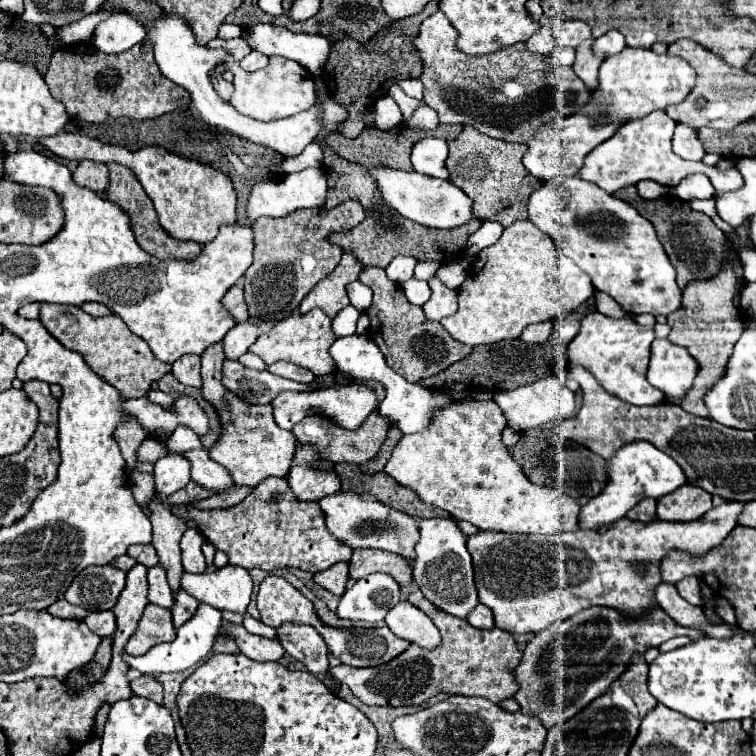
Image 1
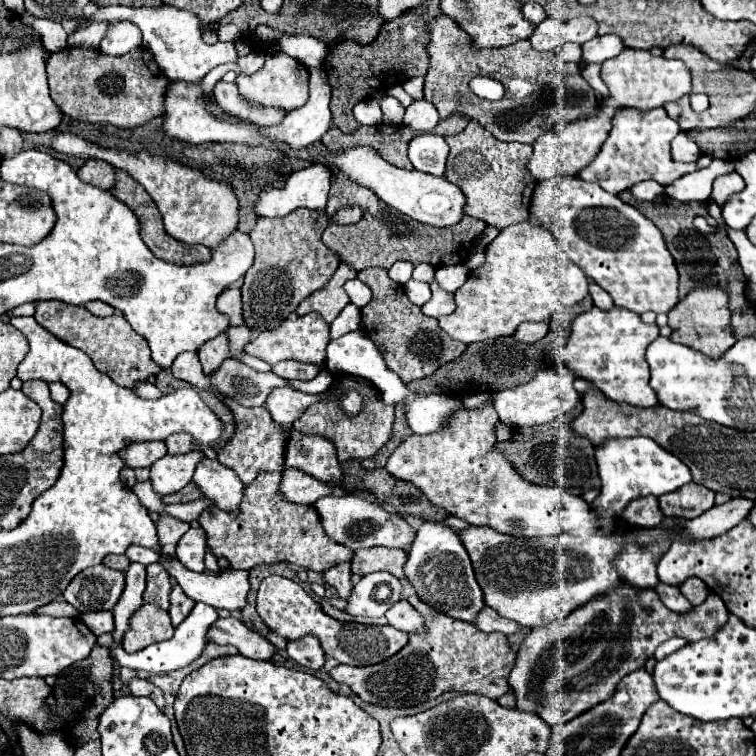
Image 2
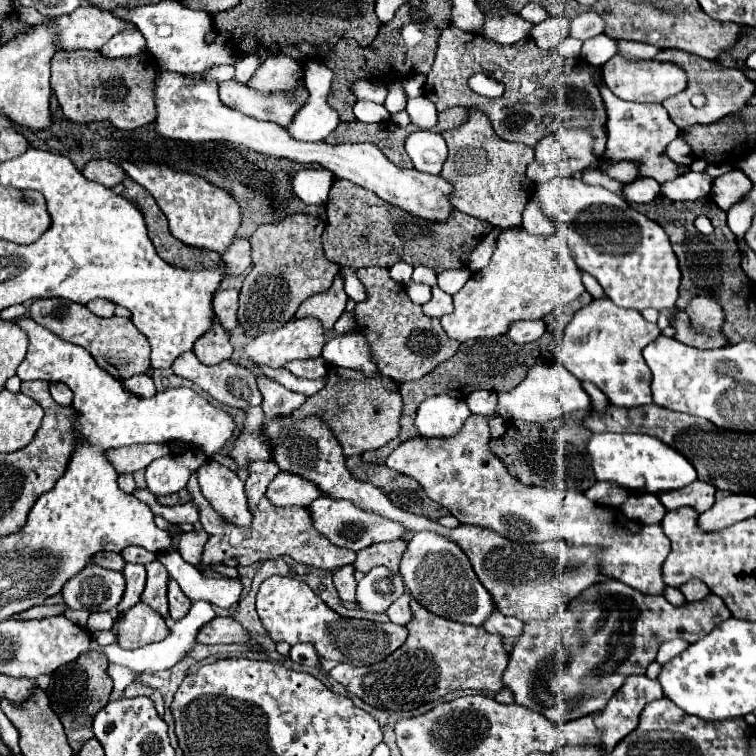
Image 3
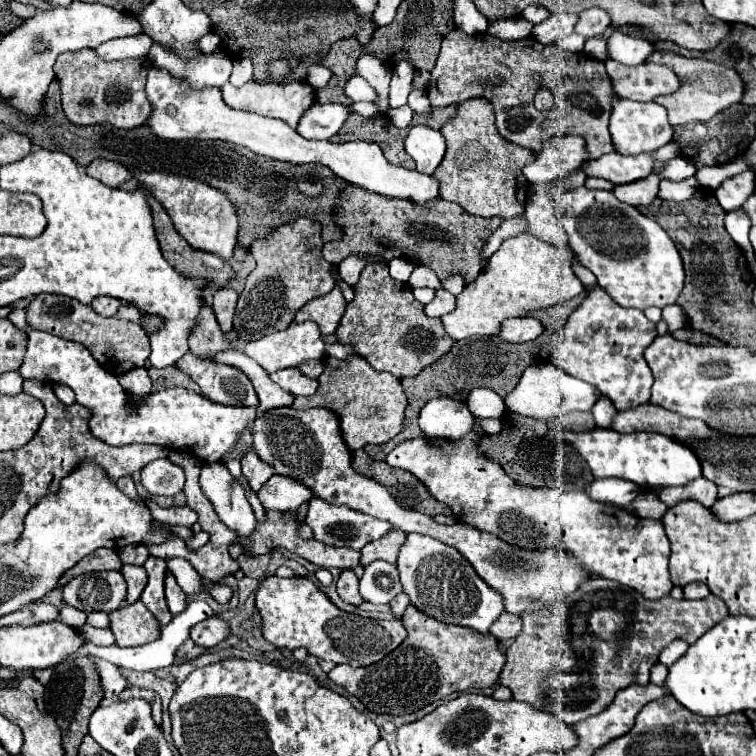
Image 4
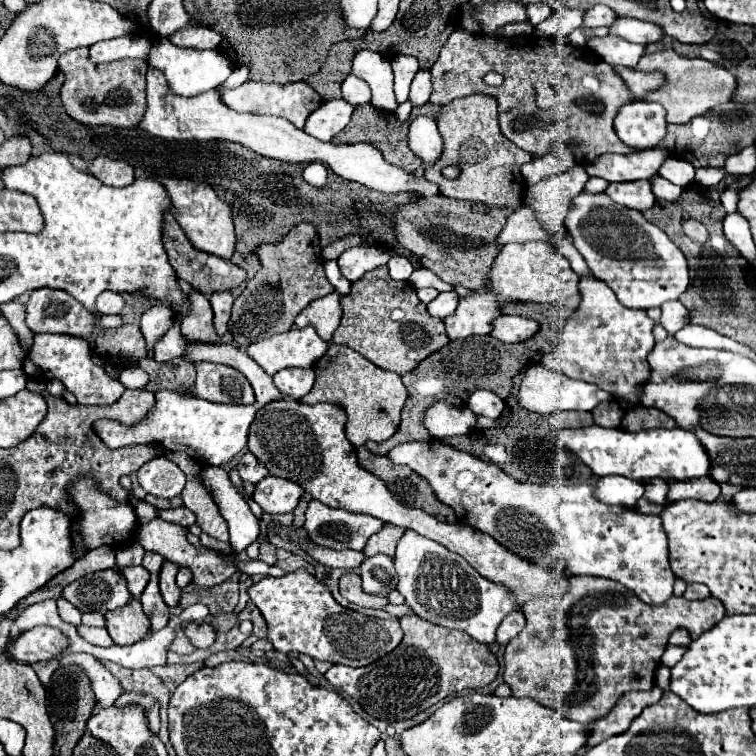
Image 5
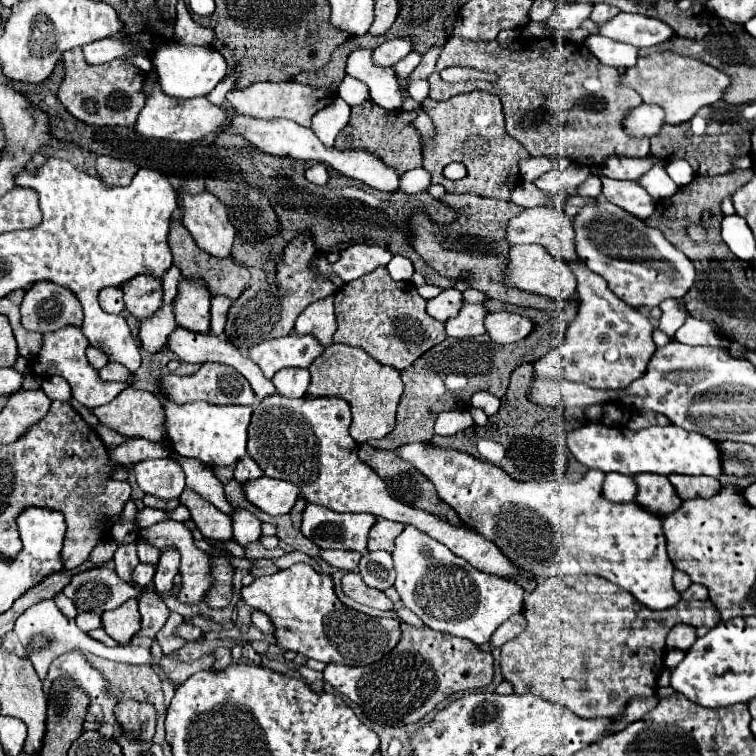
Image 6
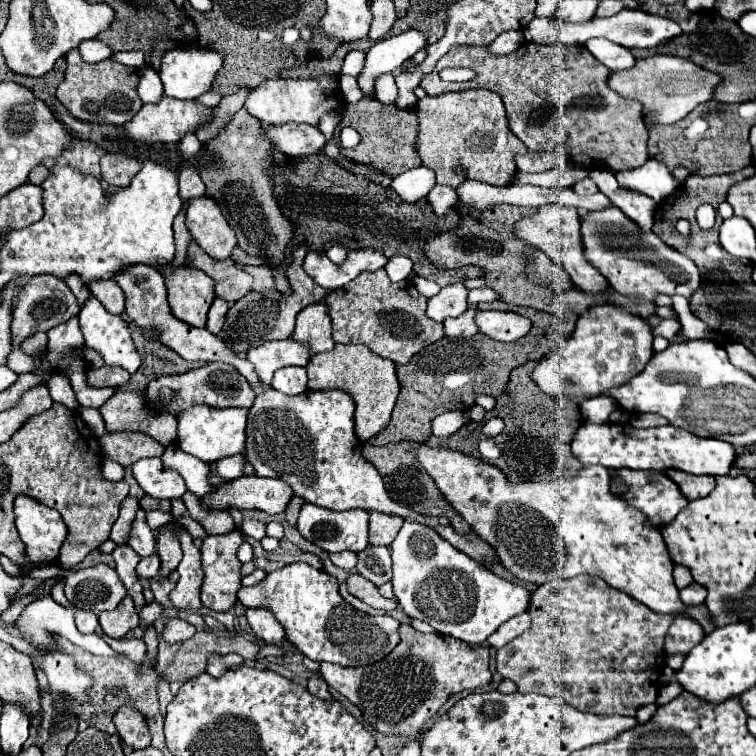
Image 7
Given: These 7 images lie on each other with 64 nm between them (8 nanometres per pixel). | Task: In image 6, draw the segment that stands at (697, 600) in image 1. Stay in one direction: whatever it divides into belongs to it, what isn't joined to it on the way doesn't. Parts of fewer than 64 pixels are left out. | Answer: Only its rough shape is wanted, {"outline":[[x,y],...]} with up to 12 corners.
{"outline":[[690,584],[682,598],[708,600],[708,590],[702,584]]}

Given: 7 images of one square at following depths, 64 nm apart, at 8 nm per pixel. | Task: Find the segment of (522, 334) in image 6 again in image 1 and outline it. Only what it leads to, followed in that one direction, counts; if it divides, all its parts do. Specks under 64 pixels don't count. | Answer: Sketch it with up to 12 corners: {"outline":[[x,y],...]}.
{"outline":[[552,320],[528,324],[520,340],[540,344],[552,334]]}

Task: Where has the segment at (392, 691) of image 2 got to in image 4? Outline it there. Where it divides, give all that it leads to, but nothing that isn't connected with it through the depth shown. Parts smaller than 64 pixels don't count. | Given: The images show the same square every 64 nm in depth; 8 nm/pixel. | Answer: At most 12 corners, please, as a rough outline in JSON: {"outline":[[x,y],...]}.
{"outline":[[408,606],[406,640],[328,672],[370,712],[410,714],[490,688],[494,636]]}

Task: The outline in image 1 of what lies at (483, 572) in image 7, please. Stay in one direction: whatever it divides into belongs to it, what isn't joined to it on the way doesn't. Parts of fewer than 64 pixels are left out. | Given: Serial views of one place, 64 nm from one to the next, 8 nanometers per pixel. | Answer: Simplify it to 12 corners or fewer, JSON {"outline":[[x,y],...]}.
{"outline":[[452,518],[420,522],[412,578],[440,610],[478,606],[466,536]]}

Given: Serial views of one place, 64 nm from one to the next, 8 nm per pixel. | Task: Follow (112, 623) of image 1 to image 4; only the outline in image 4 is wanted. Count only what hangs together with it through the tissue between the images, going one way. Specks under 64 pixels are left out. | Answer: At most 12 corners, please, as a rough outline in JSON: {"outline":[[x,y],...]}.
{"outline":[[88,614],[86,624],[108,628],[108,614]]}

